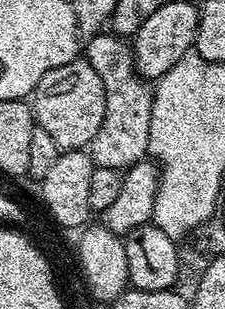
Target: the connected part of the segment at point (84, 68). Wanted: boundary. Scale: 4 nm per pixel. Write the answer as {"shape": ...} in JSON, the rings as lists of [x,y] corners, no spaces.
{"shape":[[[80,58],[46,72],[41,82],[37,82],[29,103],[36,125],[50,134],[59,149],[83,150],[97,138],[97,130],[101,130],[101,118],[105,118],[105,86],[97,78],[97,70],[89,66],[86,58]]]}

